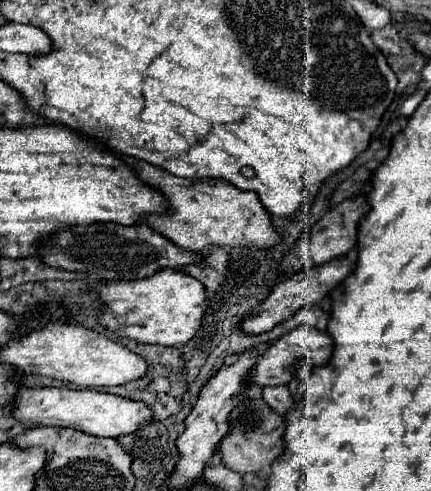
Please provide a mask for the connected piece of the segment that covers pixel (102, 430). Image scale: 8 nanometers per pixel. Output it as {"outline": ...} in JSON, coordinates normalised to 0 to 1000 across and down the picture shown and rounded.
{"outline":[[[49,788],[44,804],[30,821],[35,849],[44,857],[77,857],[81,866],[123,866],[123,870],[165,870],[220,890],[281,890],[346,866],[355,857],[355,841],[346,825],[327,817],[285,813],[276,804],[230,800],[211,792],[165,796],[165,792],[63,792]]]}

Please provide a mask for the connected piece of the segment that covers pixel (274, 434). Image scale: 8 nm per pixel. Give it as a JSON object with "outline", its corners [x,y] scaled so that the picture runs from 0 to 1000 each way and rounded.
{"outline":[[[564,817],[536,841],[536,878],[513,898],[517,919],[517,947],[550,963],[601,963],[606,951],[629,947],[643,939],[657,919],[657,882],[661,882],[661,853],[624,833],[615,817]]]}

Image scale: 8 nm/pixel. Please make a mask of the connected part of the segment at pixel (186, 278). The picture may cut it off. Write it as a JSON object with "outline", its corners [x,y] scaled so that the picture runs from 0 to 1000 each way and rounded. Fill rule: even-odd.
{"outline":[[[378,548],[346,568],[258,572],[225,580],[220,593],[239,613],[234,662],[323,699],[364,699],[378,707],[429,703],[466,670],[480,633],[480,601],[471,576],[425,552]]]}

